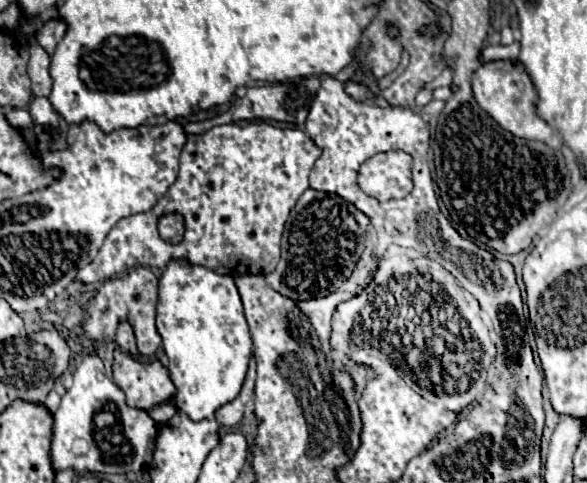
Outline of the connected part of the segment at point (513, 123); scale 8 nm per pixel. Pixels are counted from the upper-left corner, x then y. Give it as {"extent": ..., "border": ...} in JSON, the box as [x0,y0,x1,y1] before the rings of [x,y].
{"extent":[473,60,555,140],"border":[[[497,60],[497,62],[485,62],[475,70],[473,74],[473,96],[479,102],[479,106],[503,128],[507,128],[513,136],[527,138],[527,140],[549,140],[555,132],[553,128],[535,116],[533,104],[537,100],[535,88],[531,84],[531,78],[527,76],[525,68],[517,60]]]}

